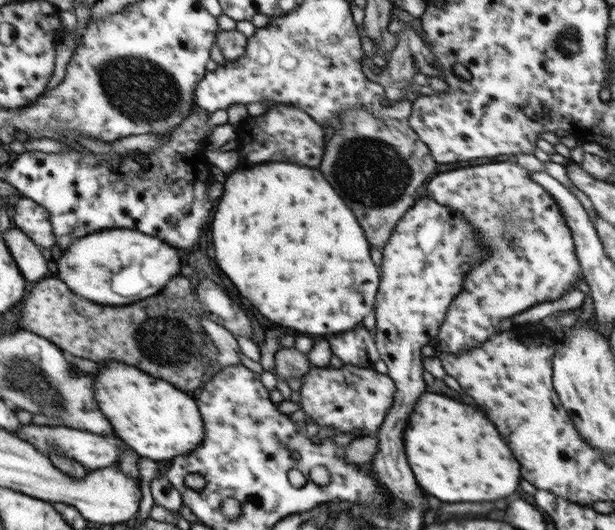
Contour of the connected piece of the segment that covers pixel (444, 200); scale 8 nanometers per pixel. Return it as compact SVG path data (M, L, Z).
M512 158L509 161L475 164L465 168L441 172L427 184L427 197L437 203L449 206L463 213L477 236L483 240L489 259L475 265L465 279L465 291L457 295L453 307L449 307L449 315L441 324L436 339L443 352L461 354L477 346L481 346L489 337L503 331L501 320L513 317L532 305L559 299L567 292L575 289L583 271L575 253L573 235L567 227L563 213L557 201L535 183L527 169L517 164Z

